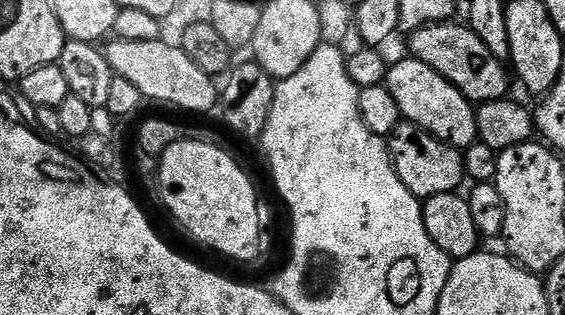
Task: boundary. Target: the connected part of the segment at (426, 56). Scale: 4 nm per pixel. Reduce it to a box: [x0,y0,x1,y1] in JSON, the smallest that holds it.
[410,22,512,102]

